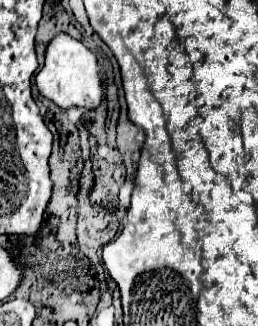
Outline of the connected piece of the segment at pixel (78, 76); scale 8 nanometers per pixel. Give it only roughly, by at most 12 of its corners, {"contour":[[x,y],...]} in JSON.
{"contour":[[66,33],[48,43],[40,93],[94,111],[104,85],[94,53]]}

